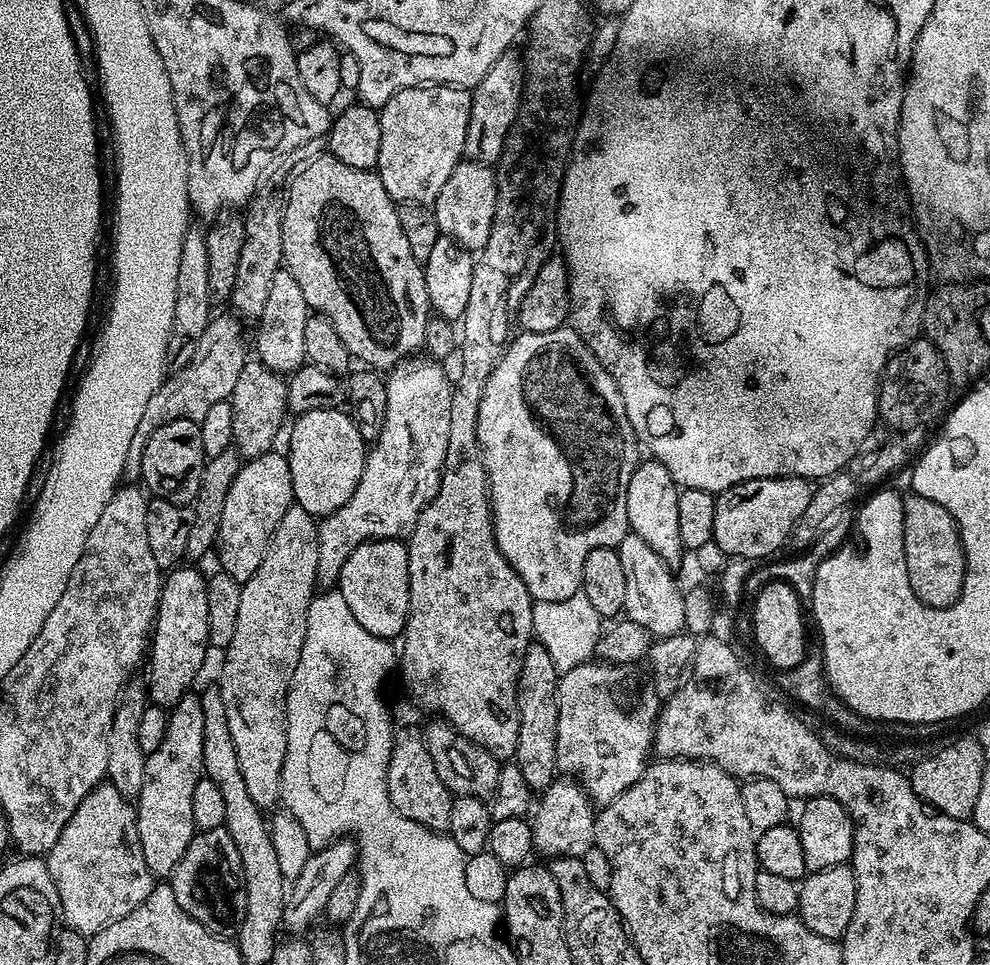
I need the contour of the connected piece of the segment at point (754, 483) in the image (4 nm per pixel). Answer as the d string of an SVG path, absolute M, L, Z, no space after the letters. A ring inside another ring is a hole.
M801 476L747 480L728 488L716 496L712 540L723 550L725 557L767 561L790 540L797 522L806 514L806 506L810 506L813 491L813 485Z

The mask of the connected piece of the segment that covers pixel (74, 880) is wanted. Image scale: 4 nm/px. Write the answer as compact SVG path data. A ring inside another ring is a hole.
M107 782L82 798L58 834L58 842L47 852L46 863L58 890L63 923L89 938L142 906L154 887L150 866L142 858L142 842L138 842L136 809L129 797L118 794Z

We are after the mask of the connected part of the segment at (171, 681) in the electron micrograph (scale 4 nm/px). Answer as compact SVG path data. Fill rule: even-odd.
M176 566L171 569L163 577L161 586L160 586L160 601L156 607L156 622L150 633L150 651L146 656L146 668L148 664L148 684L146 683L146 691L148 693L148 699L151 701L155 707L162 708L165 710L170 710L172 707L178 703L182 697L184 697L187 692L193 687L192 683L196 680L196 675L204 668L204 659L207 658L208 652L210 653L210 645L208 643L208 622L207 622L207 584L205 574L199 572L196 569L196 566L188 566L192 568L184 568L185 566Z

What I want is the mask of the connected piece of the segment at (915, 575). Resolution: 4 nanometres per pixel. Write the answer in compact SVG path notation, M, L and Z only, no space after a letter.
M904 499L900 504L900 520L902 527L900 528L900 556L904 556L904 576L908 576L908 588L912 588L912 596L916 596L916 600L920 600L920 604L924 604L924 608L932 608L932 612L948 612L948 608L956 608L956 604L960 604L960 600L964 600L964 588L968 588L968 568L972 568L972 564L968 564L968 544L964 544L964 524L960 524L958 518L947 514L936 514L940 516L912 516L910 504Z

